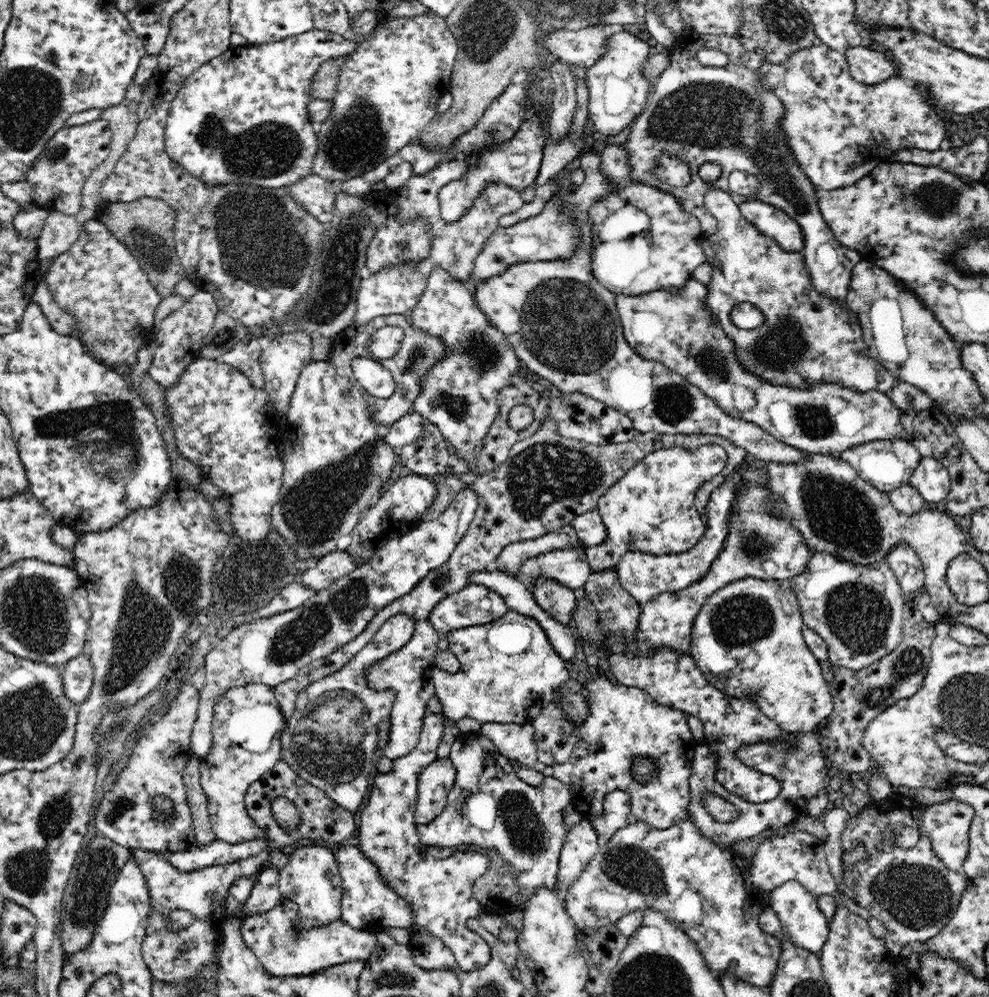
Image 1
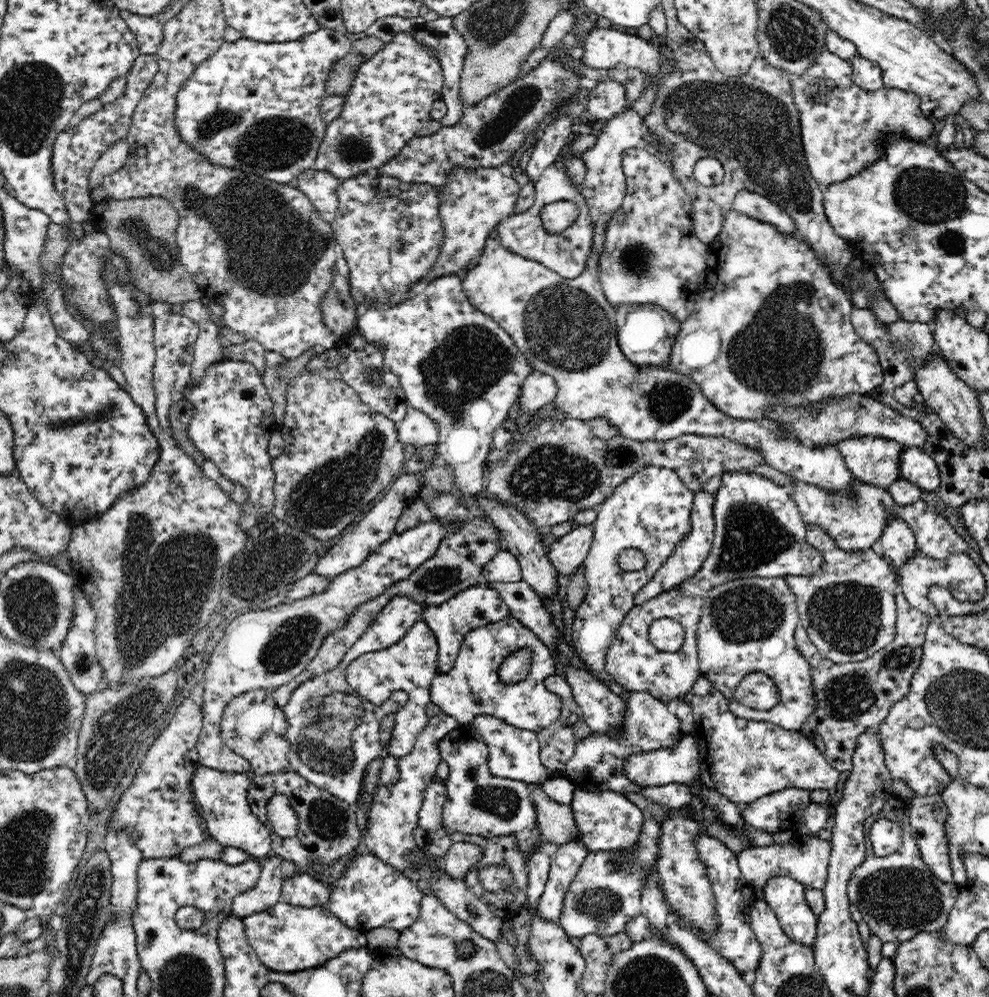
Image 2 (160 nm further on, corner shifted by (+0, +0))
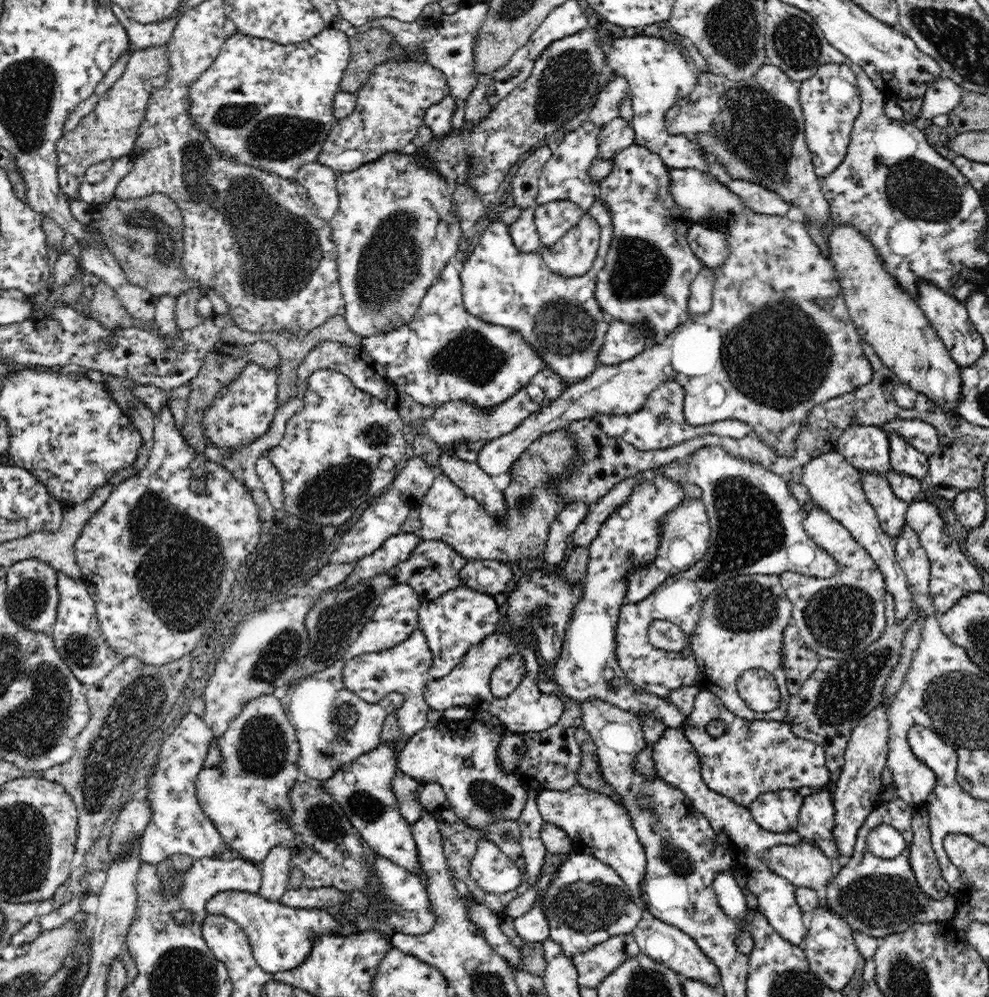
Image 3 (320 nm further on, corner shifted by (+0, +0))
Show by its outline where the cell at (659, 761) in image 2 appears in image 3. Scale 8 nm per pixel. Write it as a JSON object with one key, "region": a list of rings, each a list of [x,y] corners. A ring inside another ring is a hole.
{"region":[[[668,727],[662,736],[652,745],[654,768],[659,778],[662,778],[671,786],[676,786],[700,812],[712,829],[716,832],[716,838],[720,845],[732,855],[735,870],[746,878],[745,890],[750,896],[755,910],[768,919],[770,927],[774,929],[784,940],[798,945],[804,940],[807,929],[802,920],[802,910],[798,906],[795,897],[795,886],[779,874],[773,873],[766,863],[761,862],[761,855],[771,847],[779,845],[797,846],[803,840],[796,832],[768,832],[753,820],[749,808],[731,801],[726,801],[715,791],[705,788],[704,779],[701,776],[699,754],[686,738],[685,731],[680,727]]]}

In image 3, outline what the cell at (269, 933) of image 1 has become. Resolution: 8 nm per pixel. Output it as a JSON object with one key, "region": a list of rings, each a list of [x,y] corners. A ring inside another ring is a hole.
{"region":[[[218,891],[206,901],[205,909],[208,915],[230,918],[242,927],[258,966],[270,974],[299,967],[311,953],[313,942],[319,934],[341,935],[339,932],[342,930],[342,924],[324,908],[292,908],[281,902],[270,902],[258,893],[248,891]]]}

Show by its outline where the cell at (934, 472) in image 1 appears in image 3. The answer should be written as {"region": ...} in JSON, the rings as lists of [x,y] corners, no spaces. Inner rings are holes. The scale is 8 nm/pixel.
{"region":[[[889,434],[889,438],[891,471],[925,480],[928,477],[928,457],[914,449],[912,444],[898,434]]]}

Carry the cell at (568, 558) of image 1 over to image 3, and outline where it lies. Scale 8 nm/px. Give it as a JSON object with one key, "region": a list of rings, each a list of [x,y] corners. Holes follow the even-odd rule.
{"region":[[[720,446],[698,448],[684,460],[642,471],[640,474],[629,476],[613,486],[612,490],[609,490],[602,498],[599,498],[596,502],[592,501],[592,504],[588,505],[587,515],[573,532],[572,542],[574,547],[588,547],[598,536],[601,525],[610,518],[612,512],[618,506],[622,506],[628,500],[628,496],[634,492],[634,488],[638,484],[642,484],[644,478],[650,475],[663,476],[682,485],[689,482],[701,488],[701,501],[705,504],[709,516],[709,525],[711,526],[711,539],[708,550],[700,561],[696,561],[696,564],[688,570],[679,572],[678,575],[674,576],[674,580],[658,586],[647,599],[637,603],[625,603],[619,610],[615,651],[620,668],[624,671],[624,675],[636,686],[648,691],[650,694],[669,700],[669,694],[672,690],[676,690],[679,686],[692,686],[695,684],[698,672],[697,662],[689,646],[686,646],[684,650],[678,653],[662,652],[649,647],[647,629],[651,622],[654,622],[654,620],[673,622],[678,624],[686,635],[691,635],[696,628],[699,613],[702,611],[702,601],[712,591],[716,592],[724,581],[744,576],[744,574],[770,574],[774,576],[782,574],[784,571],[796,571],[797,574],[814,576],[815,578],[831,578],[838,572],[838,563],[826,549],[818,546],[806,532],[802,524],[806,512],[802,511],[800,503],[791,495],[785,476],[764,468],[756,461],[748,461],[748,459],[732,455]]]}

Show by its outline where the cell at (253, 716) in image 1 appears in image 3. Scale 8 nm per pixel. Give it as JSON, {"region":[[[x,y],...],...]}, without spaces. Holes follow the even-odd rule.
{"region":[[[264,694],[250,700],[240,714],[231,720],[228,730],[217,738],[221,752],[221,763],[215,767],[204,767],[196,780],[196,795],[206,817],[218,829],[230,853],[248,862],[262,862],[270,850],[279,845],[288,845],[294,838],[289,822],[281,817],[292,817],[291,791],[298,778],[299,744],[295,728],[290,724],[286,711],[273,694]]]}

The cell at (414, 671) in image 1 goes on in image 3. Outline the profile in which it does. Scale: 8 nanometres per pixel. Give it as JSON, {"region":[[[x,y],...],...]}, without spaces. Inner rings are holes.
{"region":[[[414,630],[404,642],[390,649],[380,652],[368,652],[358,654],[356,658],[348,660],[343,668],[343,683],[348,690],[357,694],[362,700],[372,703],[380,702],[381,698],[390,692],[400,692],[404,696],[404,702],[395,710],[400,727],[400,738],[392,745],[398,750],[402,748],[413,734],[426,726],[426,714],[430,710],[429,704],[424,698],[424,689],[433,678],[429,673],[432,664],[432,653],[428,646],[425,634],[420,630]]]}

